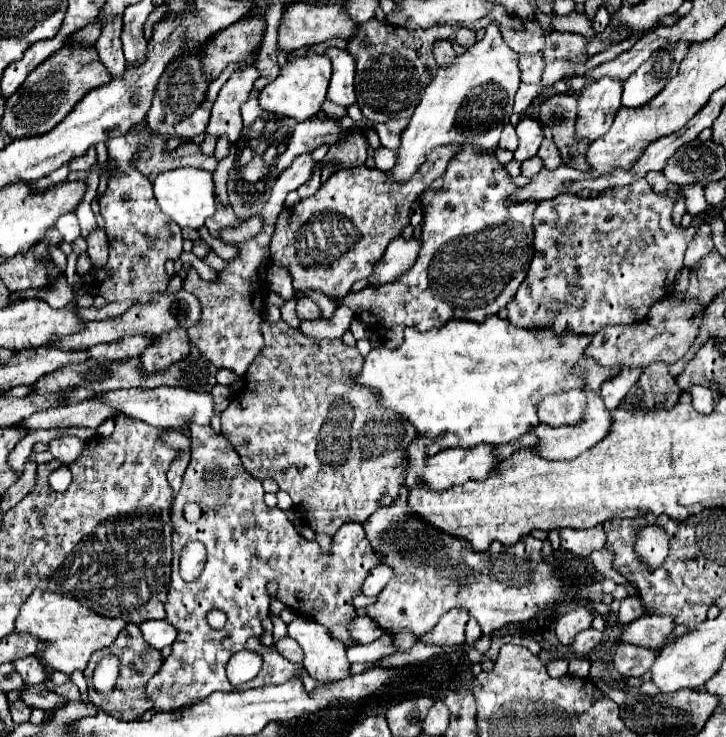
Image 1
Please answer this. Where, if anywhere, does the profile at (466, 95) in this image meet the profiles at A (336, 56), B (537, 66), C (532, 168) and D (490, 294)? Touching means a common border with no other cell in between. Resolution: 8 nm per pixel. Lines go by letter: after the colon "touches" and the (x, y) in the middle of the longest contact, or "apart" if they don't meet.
A: apart
B: touches (518, 67)
C: apart
D: touches (471, 143)

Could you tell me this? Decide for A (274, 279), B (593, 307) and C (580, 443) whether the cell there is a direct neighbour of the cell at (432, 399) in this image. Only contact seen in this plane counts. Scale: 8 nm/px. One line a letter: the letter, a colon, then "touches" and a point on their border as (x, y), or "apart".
A: apart
B: touches (546, 330)
C: touches (592, 388)

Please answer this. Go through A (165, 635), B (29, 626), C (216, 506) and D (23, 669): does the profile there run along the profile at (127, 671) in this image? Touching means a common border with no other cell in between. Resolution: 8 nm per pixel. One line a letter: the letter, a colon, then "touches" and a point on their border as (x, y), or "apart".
A: touches (144, 640)
B: touches (104, 647)
C: touches (147, 682)
D: apart

